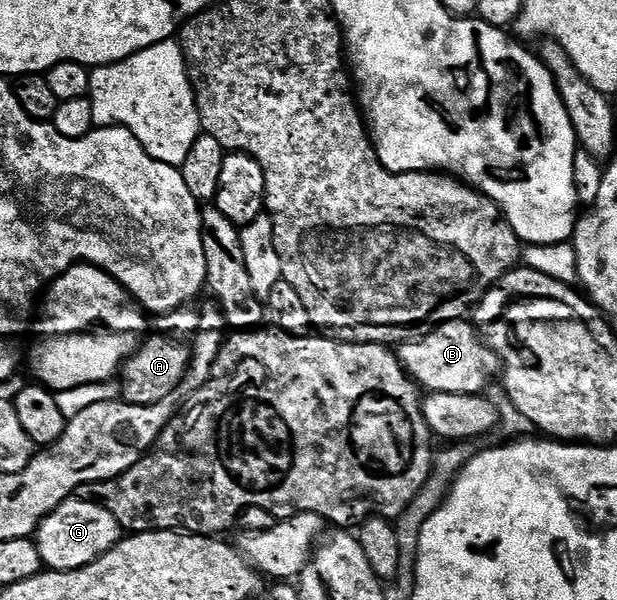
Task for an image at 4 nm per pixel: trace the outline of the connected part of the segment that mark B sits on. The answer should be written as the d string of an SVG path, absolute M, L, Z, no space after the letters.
M467 319L451 320L434 328L430 334L426 334L420 340L410 340L406 344L399 345L398 355L401 364L404 365L405 372L416 381L421 389L428 392L479 396L490 383L490 377L488 377L489 349L486 347L475 323L469 322Z

